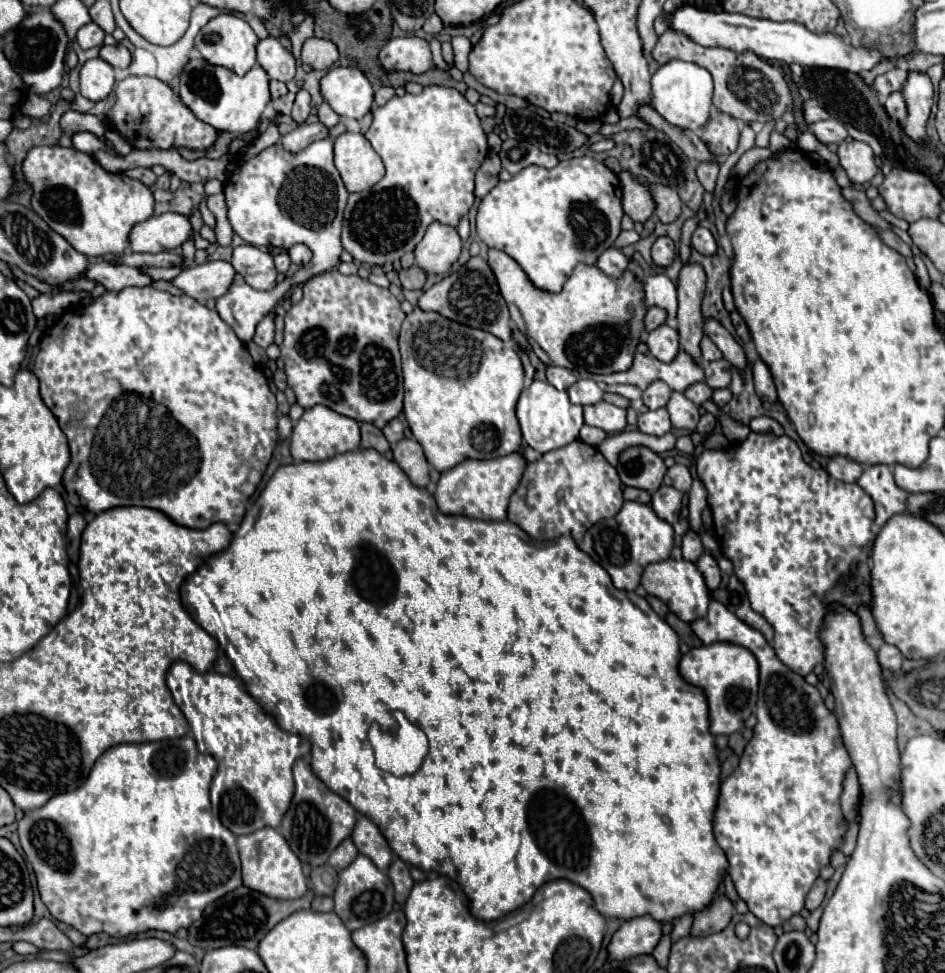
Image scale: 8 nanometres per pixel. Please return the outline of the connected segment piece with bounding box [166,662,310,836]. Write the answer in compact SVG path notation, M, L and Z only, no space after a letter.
M174 662L168 670L166 684L172 692L174 704L184 712L186 704L192 704L204 722L204 742L206 750L218 762L218 774L210 786L212 812L220 818L220 822L236 836L252 834L264 826L278 828L294 794L294 778L292 766L298 758L304 758L310 752L310 742L298 734L284 732L278 728L276 718L268 714L246 690L244 682L232 676L224 676L218 672L198 672L188 662Z

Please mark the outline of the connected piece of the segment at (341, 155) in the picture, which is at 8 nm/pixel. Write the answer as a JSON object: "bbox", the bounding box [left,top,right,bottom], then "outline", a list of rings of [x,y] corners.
{"bbox":[334,132,384,192],"outline":[[[344,132],[334,138],[334,166],[348,192],[372,188],[384,176],[384,162],[364,134]]]}

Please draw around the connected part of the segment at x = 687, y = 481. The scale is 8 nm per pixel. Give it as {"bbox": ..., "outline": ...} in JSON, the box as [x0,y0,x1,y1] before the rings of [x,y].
{"bbox":[664,464,692,492],"outline":[[[674,464],[672,468],[668,468],[668,472],[664,476],[664,484],[674,486],[680,492],[688,492],[690,484],[692,484],[690,470],[686,466],[682,466],[682,464]]]}

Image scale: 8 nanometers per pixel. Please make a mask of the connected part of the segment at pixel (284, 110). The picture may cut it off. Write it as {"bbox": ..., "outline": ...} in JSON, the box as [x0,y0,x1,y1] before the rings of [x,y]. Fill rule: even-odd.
{"bbox":[272,92,294,116],"outline":[[[288,92],[286,96],[272,100],[272,106],[274,106],[274,110],[276,110],[276,112],[280,112],[280,114],[284,114],[284,116],[290,116],[292,102],[294,102],[294,94],[292,94],[292,92]]]}

